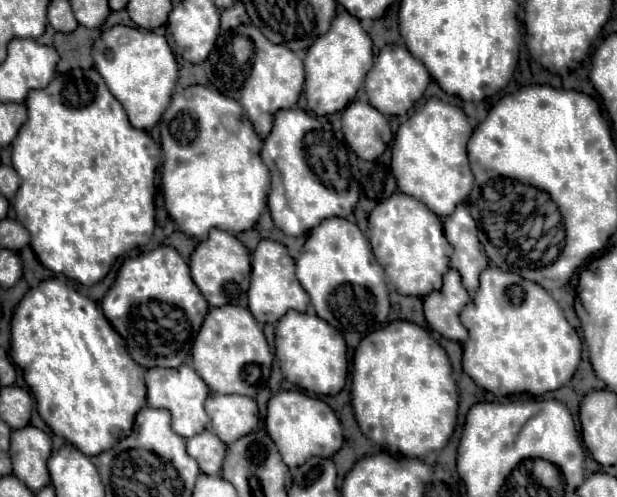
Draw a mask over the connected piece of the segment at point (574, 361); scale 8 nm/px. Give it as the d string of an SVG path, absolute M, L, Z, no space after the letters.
M488 266L480 274L480 288L476 290L470 304L460 312L462 324L468 328L468 340L462 344L464 348L464 372L484 390L496 396L512 396L512 394L532 394L542 396L546 392L558 390L564 386L576 372L580 364L580 338L576 330L564 318L556 300L536 282L524 280L514 272L504 272L496 266Z

